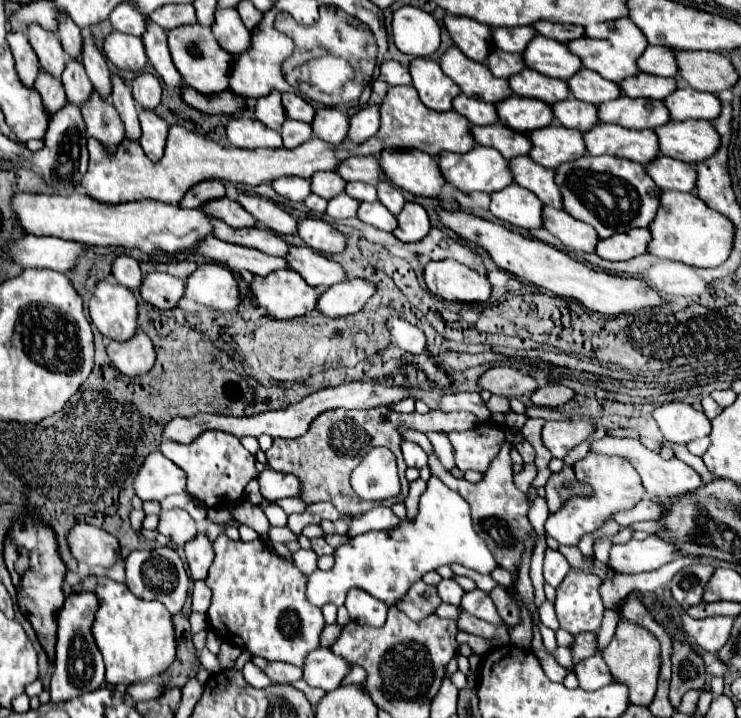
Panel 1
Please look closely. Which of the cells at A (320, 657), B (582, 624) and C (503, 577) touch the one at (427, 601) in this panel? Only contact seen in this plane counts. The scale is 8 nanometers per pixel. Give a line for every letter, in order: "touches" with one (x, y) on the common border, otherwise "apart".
A: apart
B: apart
C: apart

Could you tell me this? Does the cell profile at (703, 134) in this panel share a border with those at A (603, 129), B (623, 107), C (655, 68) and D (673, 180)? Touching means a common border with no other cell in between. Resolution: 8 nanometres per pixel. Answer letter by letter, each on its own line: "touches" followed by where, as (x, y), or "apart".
A: touches (657, 141)
B: touches (663, 124)
C: apart
D: touches (677, 159)

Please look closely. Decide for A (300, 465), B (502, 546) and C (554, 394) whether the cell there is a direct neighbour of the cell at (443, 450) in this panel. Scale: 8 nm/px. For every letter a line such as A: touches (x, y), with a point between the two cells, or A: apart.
A: touches (435, 431)
B: touches (434, 453)
C: apart

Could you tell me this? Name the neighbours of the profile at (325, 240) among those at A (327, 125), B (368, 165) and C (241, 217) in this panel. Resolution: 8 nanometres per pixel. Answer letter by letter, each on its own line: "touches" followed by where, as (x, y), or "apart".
A: apart
B: apart
C: apart

